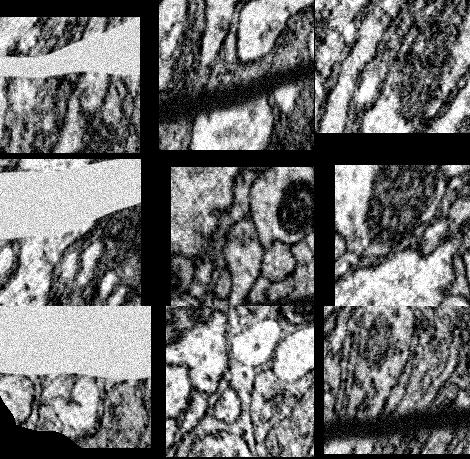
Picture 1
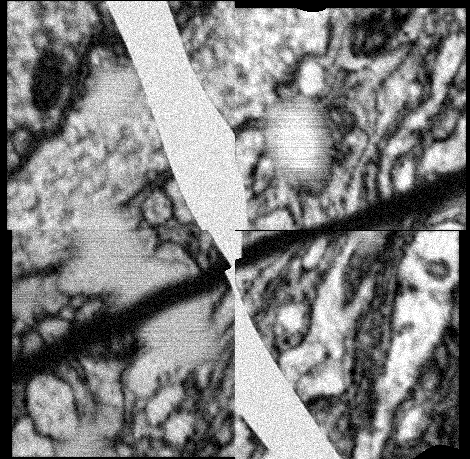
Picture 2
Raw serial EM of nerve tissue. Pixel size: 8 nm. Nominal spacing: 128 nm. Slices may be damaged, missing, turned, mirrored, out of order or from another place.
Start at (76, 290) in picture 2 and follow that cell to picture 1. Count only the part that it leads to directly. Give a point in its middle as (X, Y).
(284, 203)

